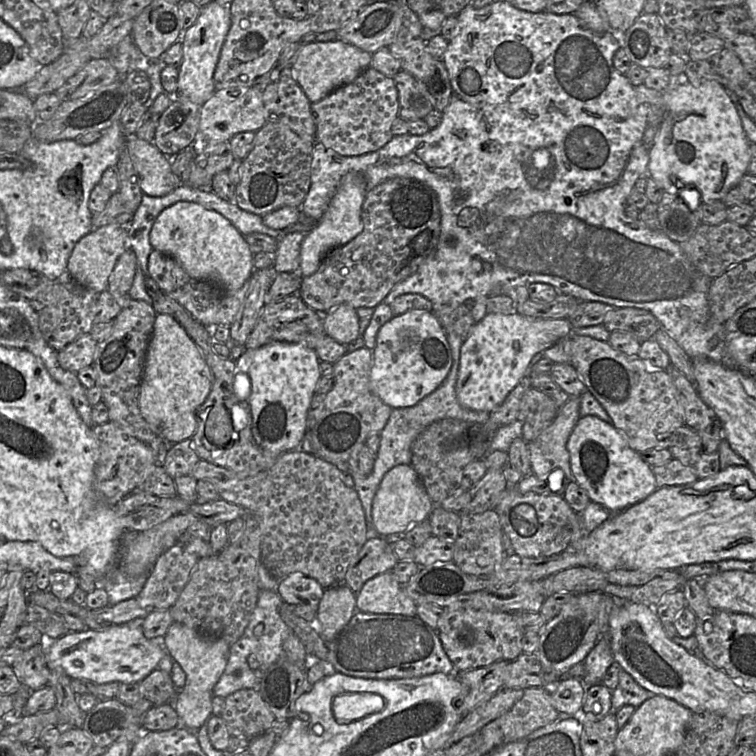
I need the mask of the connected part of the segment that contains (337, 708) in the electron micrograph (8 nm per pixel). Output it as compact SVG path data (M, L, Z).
M344 693L332 701L334 718L341 723L361 719L383 707L383 699L375 694Z

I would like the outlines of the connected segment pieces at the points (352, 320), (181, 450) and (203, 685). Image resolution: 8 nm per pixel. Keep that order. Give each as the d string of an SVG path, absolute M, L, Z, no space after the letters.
M348 303L330 309L324 317L324 330L337 342L349 345L359 337L357 309Z
M191 437L170 445L168 451L162 455L160 464L174 479L179 476L190 475L199 460Z
M173 622L163 636L163 645L173 661L177 661L186 673L185 686L178 690L173 706L179 716L180 725L200 729L212 715L213 688L227 664L230 645L223 639L200 634L195 629Z

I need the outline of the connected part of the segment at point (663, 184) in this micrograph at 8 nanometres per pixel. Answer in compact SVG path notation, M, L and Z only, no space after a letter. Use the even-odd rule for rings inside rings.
M705 81L698 87L688 83L679 88L667 88L663 92L649 89L642 84L635 87L635 91L640 101L665 106L665 118L660 125L655 143L649 151L647 166L648 175L664 192L680 196L680 190L684 186L684 188L698 190L701 202L708 203L721 200L731 188L738 185L749 166L750 141L744 132L731 93L716 81ZM671 176L678 179L676 184L672 183Z

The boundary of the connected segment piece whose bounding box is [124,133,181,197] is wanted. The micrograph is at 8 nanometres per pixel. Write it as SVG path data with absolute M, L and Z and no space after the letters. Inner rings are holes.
M124 133L124 142L143 194L164 196L181 184L180 178L171 170L173 156L166 156L153 142L139 139L135 133Z

